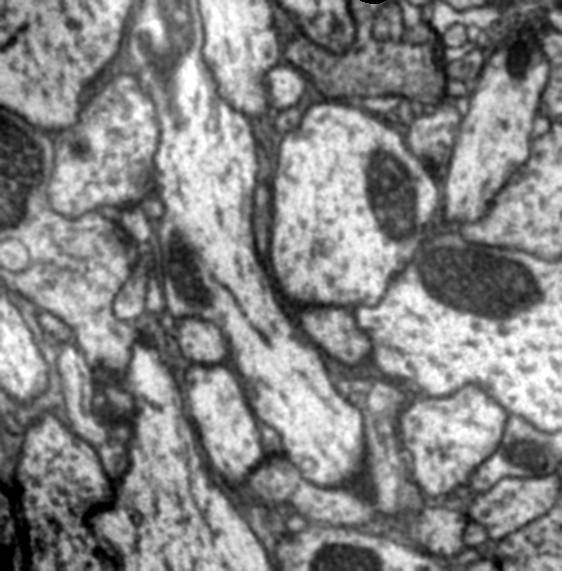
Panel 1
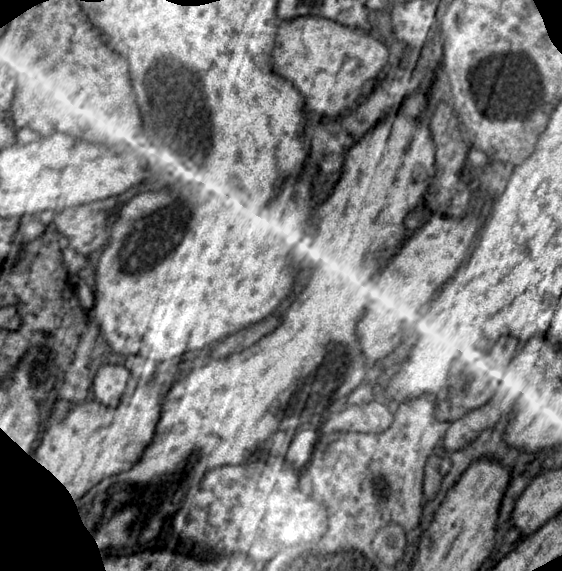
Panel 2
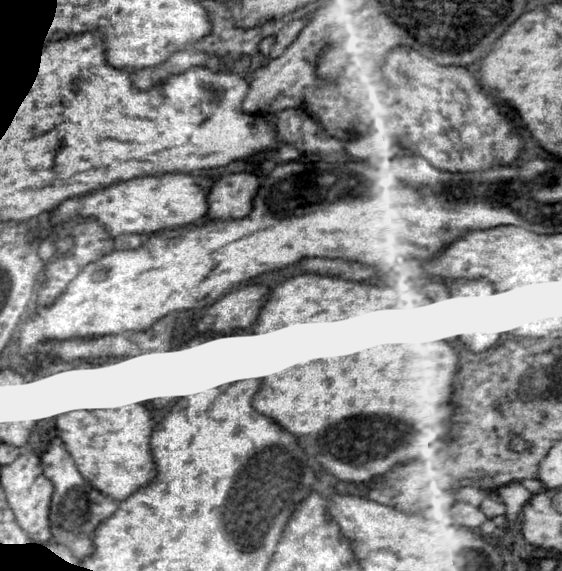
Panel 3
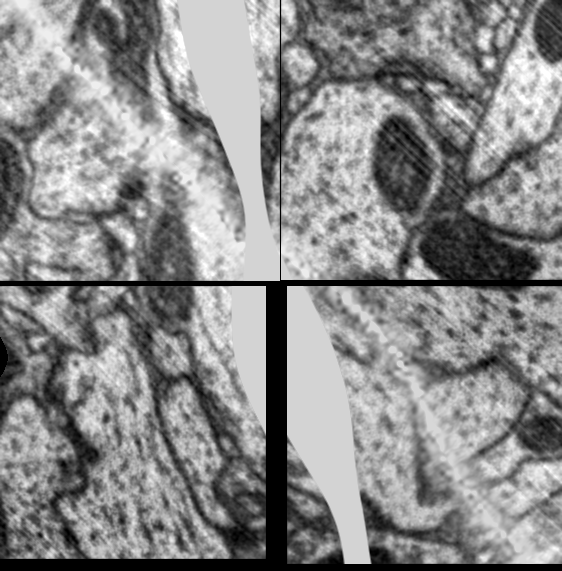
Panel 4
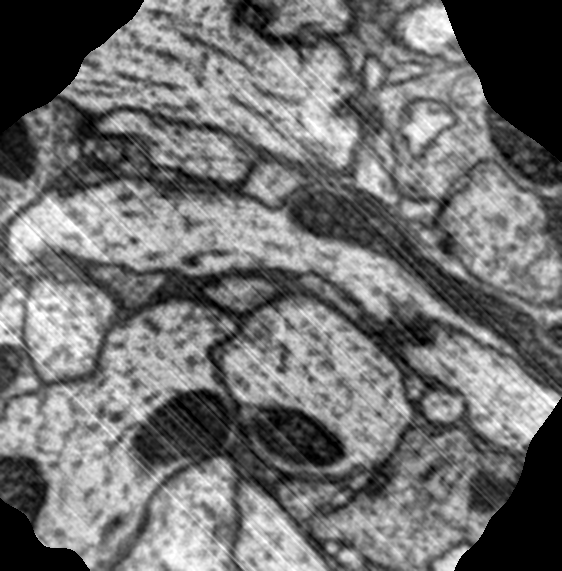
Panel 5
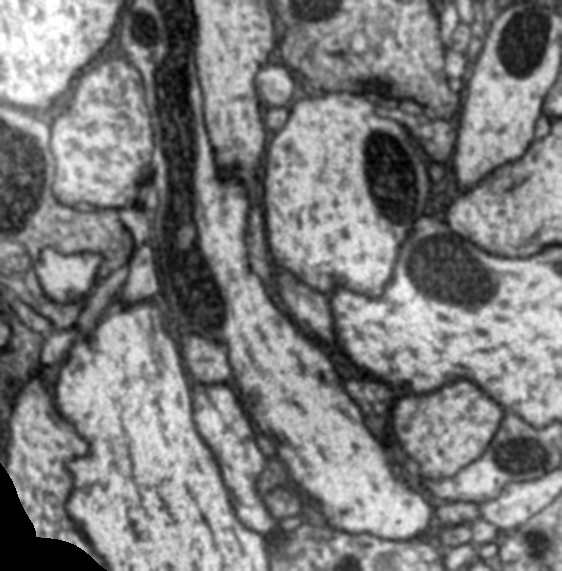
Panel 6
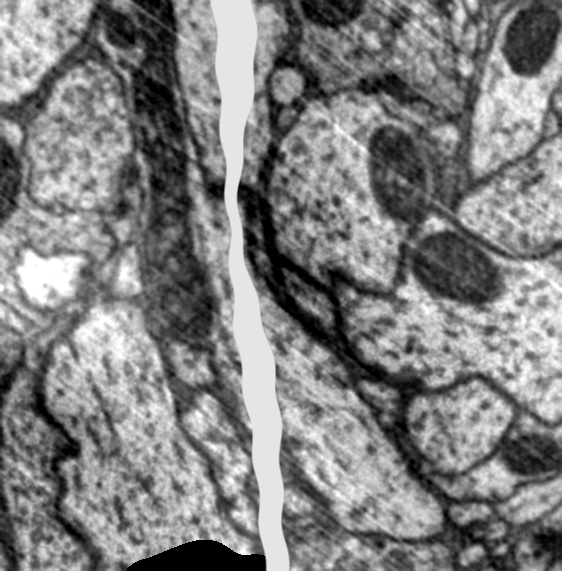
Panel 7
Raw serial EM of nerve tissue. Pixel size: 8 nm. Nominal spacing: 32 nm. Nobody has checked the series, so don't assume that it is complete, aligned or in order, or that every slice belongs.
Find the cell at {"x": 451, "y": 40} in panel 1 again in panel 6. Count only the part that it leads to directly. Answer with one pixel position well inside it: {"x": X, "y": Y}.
{"x": 463, "y": 34}

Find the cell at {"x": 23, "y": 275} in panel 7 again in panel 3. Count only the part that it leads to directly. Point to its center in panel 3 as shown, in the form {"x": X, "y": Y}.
{"x": 330, "y": 61}

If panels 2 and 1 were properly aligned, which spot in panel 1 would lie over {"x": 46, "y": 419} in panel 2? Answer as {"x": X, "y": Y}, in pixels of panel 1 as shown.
{"x": 282, "y": 11}

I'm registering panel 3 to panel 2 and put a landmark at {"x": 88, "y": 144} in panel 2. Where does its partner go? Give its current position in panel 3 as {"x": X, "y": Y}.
{"x": 354, "y": 553}

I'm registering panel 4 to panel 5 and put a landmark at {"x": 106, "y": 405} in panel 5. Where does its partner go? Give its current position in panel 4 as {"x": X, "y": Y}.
{"x": 510, "y": 327}

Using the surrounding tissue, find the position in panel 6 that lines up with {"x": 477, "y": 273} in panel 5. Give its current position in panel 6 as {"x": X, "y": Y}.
{"x": 150, "y": 139}

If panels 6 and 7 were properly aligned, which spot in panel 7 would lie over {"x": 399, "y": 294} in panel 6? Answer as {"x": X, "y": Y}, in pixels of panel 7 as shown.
{"x": 408, "y": 293}

